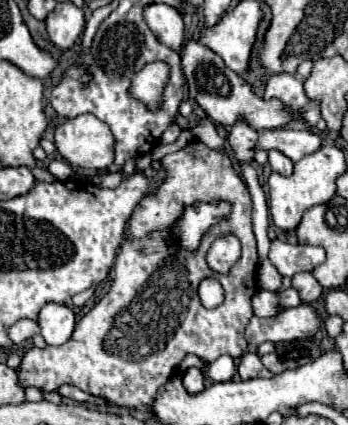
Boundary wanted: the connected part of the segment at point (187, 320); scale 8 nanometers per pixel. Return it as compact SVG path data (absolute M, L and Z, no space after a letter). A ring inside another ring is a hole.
M193 139L183 149L169 153L161 159L161 165L167 173L163 183L147 193L141 203L135 207L131 221L129 221L129 237L125 239L117 261L113 269L113 283L109 293L89 311L85 313L71 335L71 339L65 345L47 345L45 349L29 347L23 353L21 365L17 369L19 385L21 387L37 387L43 391L55 391L59 385L69 383L75 385L91 395L105 397L109 403L115 403L119 407L137 409L137 407L149 407L153 403L153 395L157 389L175 375L179 361L193 353L197 355L205 367L201 369L203 375L209 375L209 365L229 353L231 357L241 357L247 349L247 341L243 337L245 327L249 325L253 311L251 311L251 297L257 291L257 245L255 245L255 233L253 233L253 205L247 191L247 185L241 181L237 171L233 169L231 157L227 153L221 153L217 149L209 149L203 141ZM227 199L233 205L233 211L225 223L217 223L217 227L209 229L209 235L201 241L201 247L197 253L181 251L173 245L167 245L167 233L173 225L173 219L181 215L185 205L193 205L197 201L217 201ZM235 235L241 241L241 257L237 263L229 269L227 275L215 273L207 267L207 251L211 243L219 237ZM203 277L217 277L225 289L225 301L221 307L205 309L197 297L197 285Z

